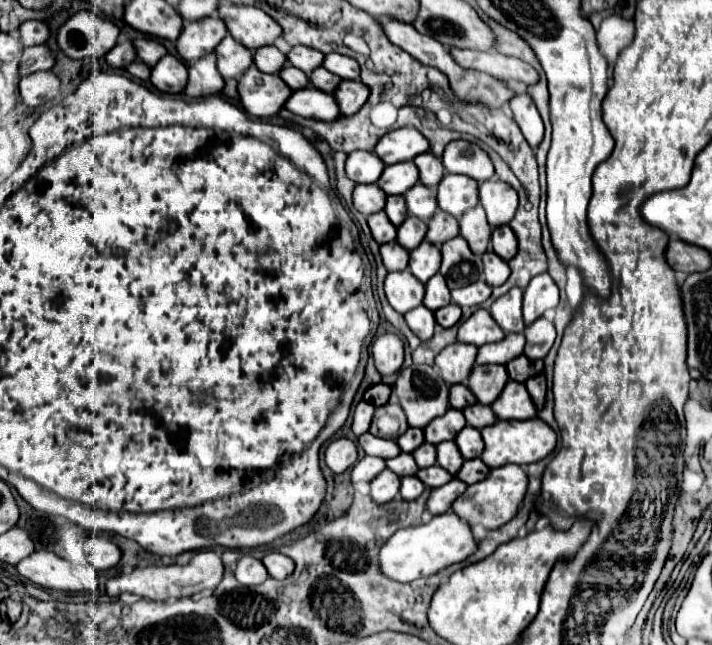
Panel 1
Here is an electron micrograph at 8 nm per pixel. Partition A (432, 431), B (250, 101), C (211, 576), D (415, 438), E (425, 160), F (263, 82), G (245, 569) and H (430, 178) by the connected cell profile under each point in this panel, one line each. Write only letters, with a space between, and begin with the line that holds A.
A
B F
C
D
E H
G

